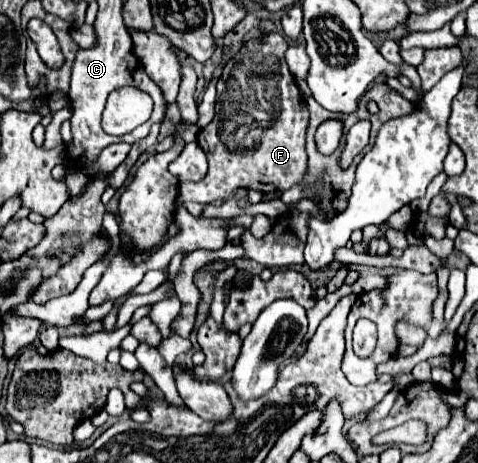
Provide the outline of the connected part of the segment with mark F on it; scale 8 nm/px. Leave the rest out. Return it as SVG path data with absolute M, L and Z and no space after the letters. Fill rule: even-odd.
M269 33L259 41L247 41L243 45L243 51L239 51L237 59L239 63L233 65L233 59L225 65L223 77L217 83L217 101L215 101L215 117L213 121L199 131L197 143L203 147L209 159L209 171L203 181L197 183L179 183L179 201L195 201L195 203L211 203L211 201L225 201L229 195L233 195L235 189L257 189L263 195L275 193L275 191L287 191L295 183L303 179L303 173L307 171L307 153L305 153L305 135L309 127L309 113L303 103L301 91L295 83L295 77L291 75L287 63L285 63L285 51L289 43L279 33ZM241 61L247 61L251 65L249 71L241 71Z

